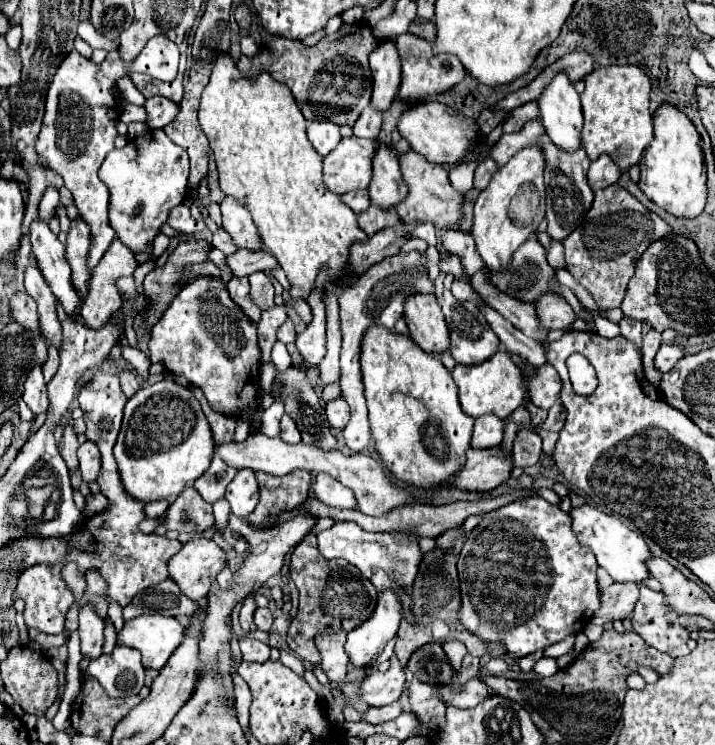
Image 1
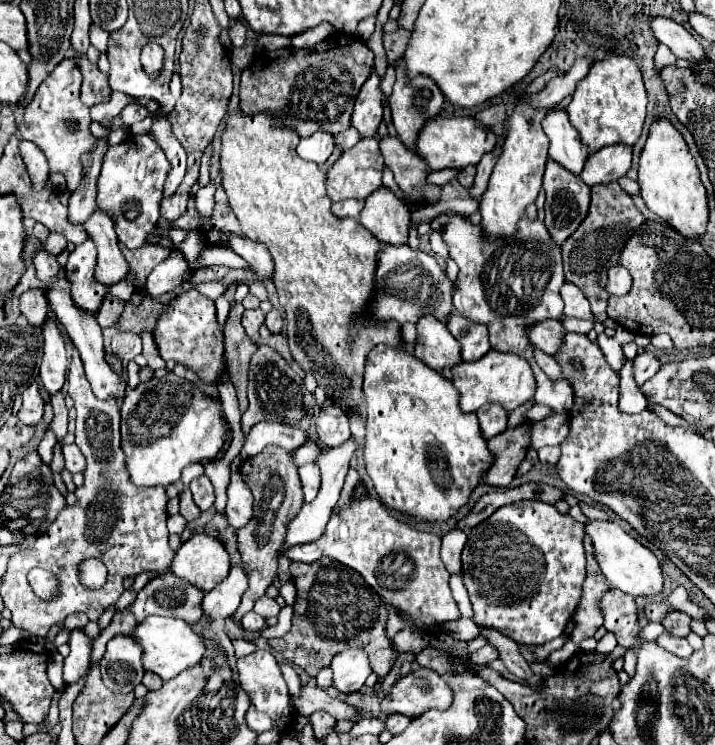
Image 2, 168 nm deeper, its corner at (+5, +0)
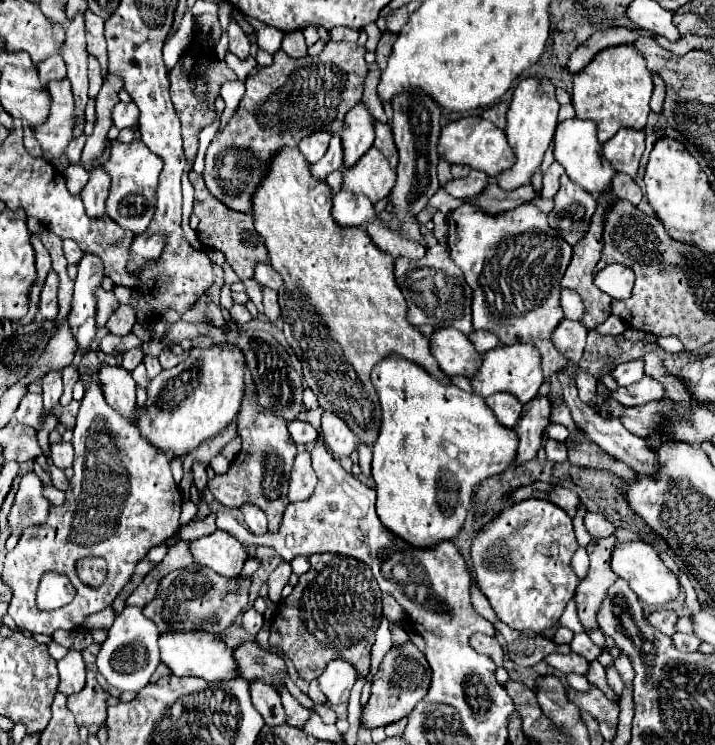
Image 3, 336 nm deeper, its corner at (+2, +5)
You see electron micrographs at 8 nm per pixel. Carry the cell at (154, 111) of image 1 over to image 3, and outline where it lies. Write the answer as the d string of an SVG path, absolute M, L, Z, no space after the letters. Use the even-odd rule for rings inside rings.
M119 102L115 108L113 108L113 124L117 128L127 128L127 126L133 126L137 124L137 118L139 118L139 110L135 106L135 102Z

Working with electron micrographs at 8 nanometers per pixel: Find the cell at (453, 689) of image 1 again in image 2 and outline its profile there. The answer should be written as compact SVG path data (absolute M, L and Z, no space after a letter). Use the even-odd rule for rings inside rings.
M414 665L408 675L398 677L390 687L380 703L380 711L386 715L400 713L414 719L428 709L448 709L450 705L452 691L446 685L446 679L432 669Z

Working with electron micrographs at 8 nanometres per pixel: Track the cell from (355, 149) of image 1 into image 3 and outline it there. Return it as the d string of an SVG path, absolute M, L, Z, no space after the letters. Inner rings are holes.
M371 146L353 166L343 170L343 190L353 194L365 194L373 204L385 198L395 186L395 172L391 170L387 158Z

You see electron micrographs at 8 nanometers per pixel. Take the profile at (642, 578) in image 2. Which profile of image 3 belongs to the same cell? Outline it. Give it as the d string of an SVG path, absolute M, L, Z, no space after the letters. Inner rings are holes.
M633 540L633 542L617 542L613 548L611 556L611 570L629 582L629 588L639 596L639 600L661 606L669 600L675 600L679 596L679 580L677 576L663 564L655 548L643 540Z

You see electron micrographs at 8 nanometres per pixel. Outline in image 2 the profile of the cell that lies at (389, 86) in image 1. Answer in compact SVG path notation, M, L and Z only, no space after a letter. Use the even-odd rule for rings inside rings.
M372 71L370 79L362 85L358 99L354 103L352 113L352 127L360 133L360 139L376 137L378 125L382 121L382 91L380 91L380 77Z

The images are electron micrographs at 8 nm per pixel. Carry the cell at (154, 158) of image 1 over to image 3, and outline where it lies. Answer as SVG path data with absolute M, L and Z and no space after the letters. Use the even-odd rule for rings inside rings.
M113 140L109 160L103 164L103 168L111 176L111 188L107 198L109 218L119 222L121 228L131 230L133 234L145 232L157 208L157 184L159 184L159 174L163 170L161 158L153 154L141 140L133 140L129 144Z

